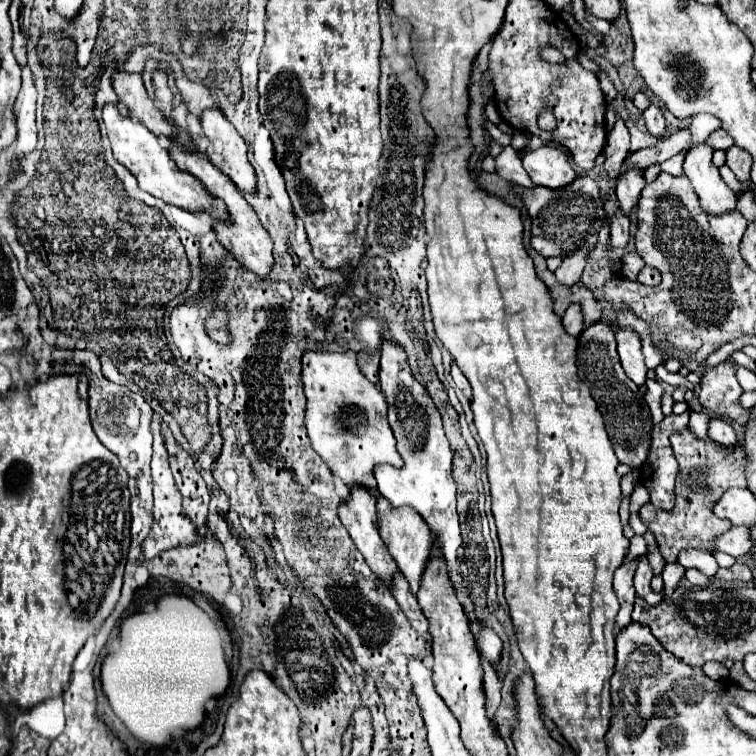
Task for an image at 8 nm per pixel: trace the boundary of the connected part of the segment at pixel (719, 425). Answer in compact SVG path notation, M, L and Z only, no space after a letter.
M718 417L710 419L708 435L710 435L712 441L716 441L720 445L726 445L726 447L736 445L736 433L734 433L732 425L728 421L724 421L724 419L718 419Z

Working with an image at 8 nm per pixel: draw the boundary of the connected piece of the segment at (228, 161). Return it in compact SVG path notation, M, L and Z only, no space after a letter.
M220 109L202 113L202 129L208 139L210 163L228 175L240 193L256 193L256 173L246 157L246 143Z

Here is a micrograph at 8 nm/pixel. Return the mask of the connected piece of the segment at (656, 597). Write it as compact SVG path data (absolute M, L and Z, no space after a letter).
M640 559L638 569L636 569L636 575L634 575L636 593L638 593L638 597L642 597L646 603L658 605L664 597L662 597L662 593L652 591L650 581L652 581L652 569L650 569L650 565L648 565L648 559Z

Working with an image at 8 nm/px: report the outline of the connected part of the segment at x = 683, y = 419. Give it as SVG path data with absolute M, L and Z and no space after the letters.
M688 411L682 415L666 415L652 431L652 445L648 459L642 465L642 485L650 491L650 503L658 509L672 509L675 505L675 481L678 463L670 449L670 433L688 427Z

